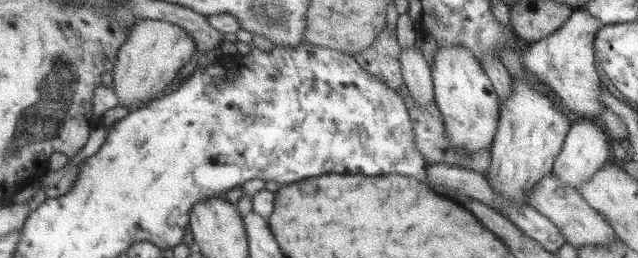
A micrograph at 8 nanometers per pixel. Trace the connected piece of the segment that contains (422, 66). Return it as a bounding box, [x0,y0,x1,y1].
[400,46,434,108]

